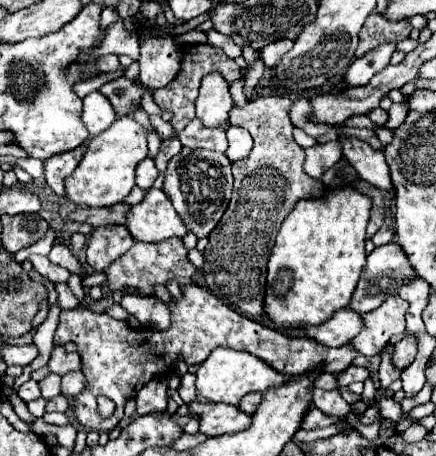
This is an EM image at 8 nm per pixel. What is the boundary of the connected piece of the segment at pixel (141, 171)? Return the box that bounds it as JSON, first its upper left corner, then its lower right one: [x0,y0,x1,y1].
[136,158,158,188]

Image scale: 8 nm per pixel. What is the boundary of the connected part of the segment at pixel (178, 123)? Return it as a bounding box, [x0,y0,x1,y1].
[152,42,246,134]

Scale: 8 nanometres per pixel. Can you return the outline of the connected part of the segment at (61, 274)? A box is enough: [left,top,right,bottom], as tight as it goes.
[30,254,70,284]

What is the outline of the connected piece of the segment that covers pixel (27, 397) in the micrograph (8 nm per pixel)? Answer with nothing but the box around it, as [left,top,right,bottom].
[18,380,40,402]

